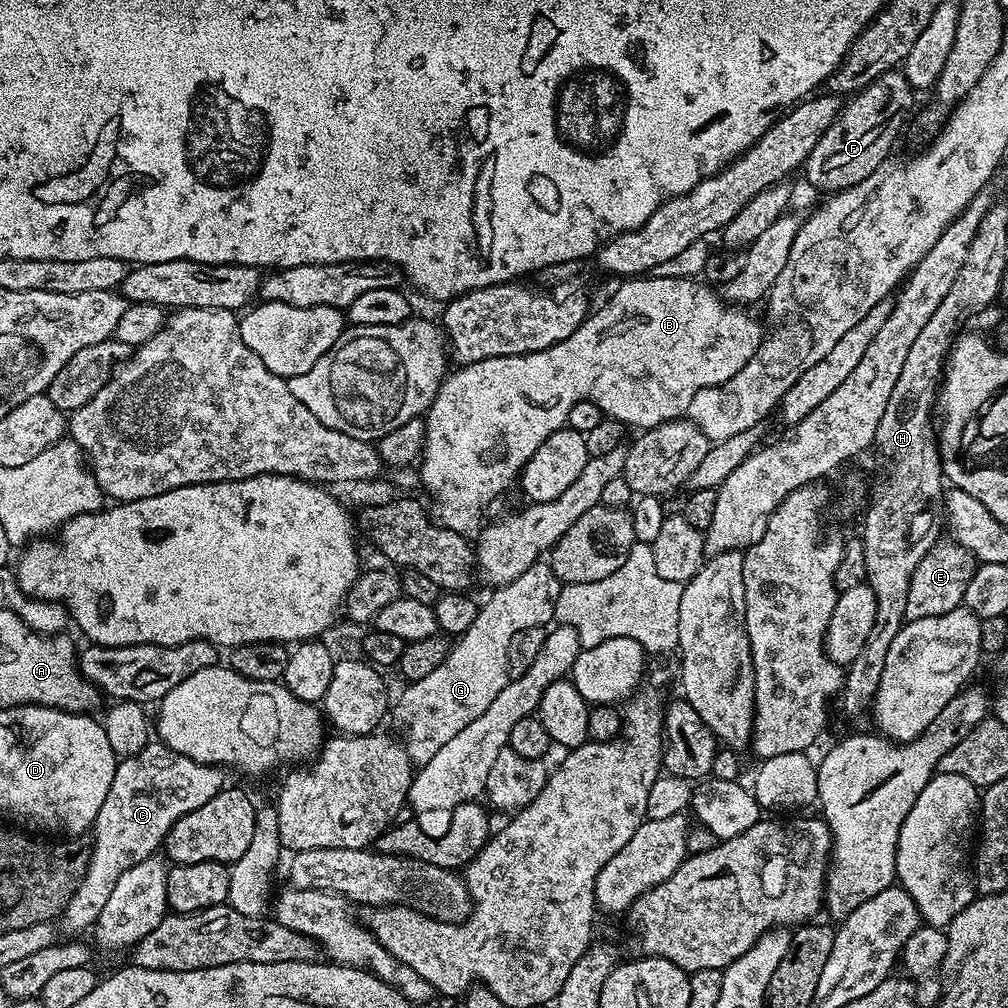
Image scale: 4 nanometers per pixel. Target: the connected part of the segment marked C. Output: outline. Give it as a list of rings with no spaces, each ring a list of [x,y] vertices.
[[[149,742],[143,750],[132,757],[121,759],[116,765],[114,782],[110,782],[110,794],[106,794],[106,802],[102,802],[102,810],[98,810],[96,821],[90,829],[90,851],[88,854],[88,868],[80,885],[74,890],[70,902],[64,908],[62,921],[68,934],[84,934],[93,927],[102,914],[102,906],[106,906],[106,898],[110,898],[112,884],[130,870],[138,862],[153,855],[163,845],[166,834],[178,818],[190,814],[190,810],[198,810],[198,806],[206,806],[214,794],[218,794],[225,787],[225,773],[219,767],[201,764],[199,760],[186,758],[184,753],[175,752],[159,742]]]

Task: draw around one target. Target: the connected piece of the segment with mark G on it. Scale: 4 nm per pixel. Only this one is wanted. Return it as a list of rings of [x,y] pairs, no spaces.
[[[546,562],[532,564],[514,582],[503,584],[486,602],[477,609],[474,623],[464,636],[449,649],[448,656],[435,667],[425,678],[411,681],[392,706],[392,714],[402,724],[406,732],[404,739],[405,752],[409,760],[420,767],[438,754],[470,722],[484,714],[494,699],[508,685],[508,647],[514,634],[521,630],[545,627],[554,619],[554,608],[557,606],[558,594],[561,590],[560,580],[552,572],[551,565]]]

